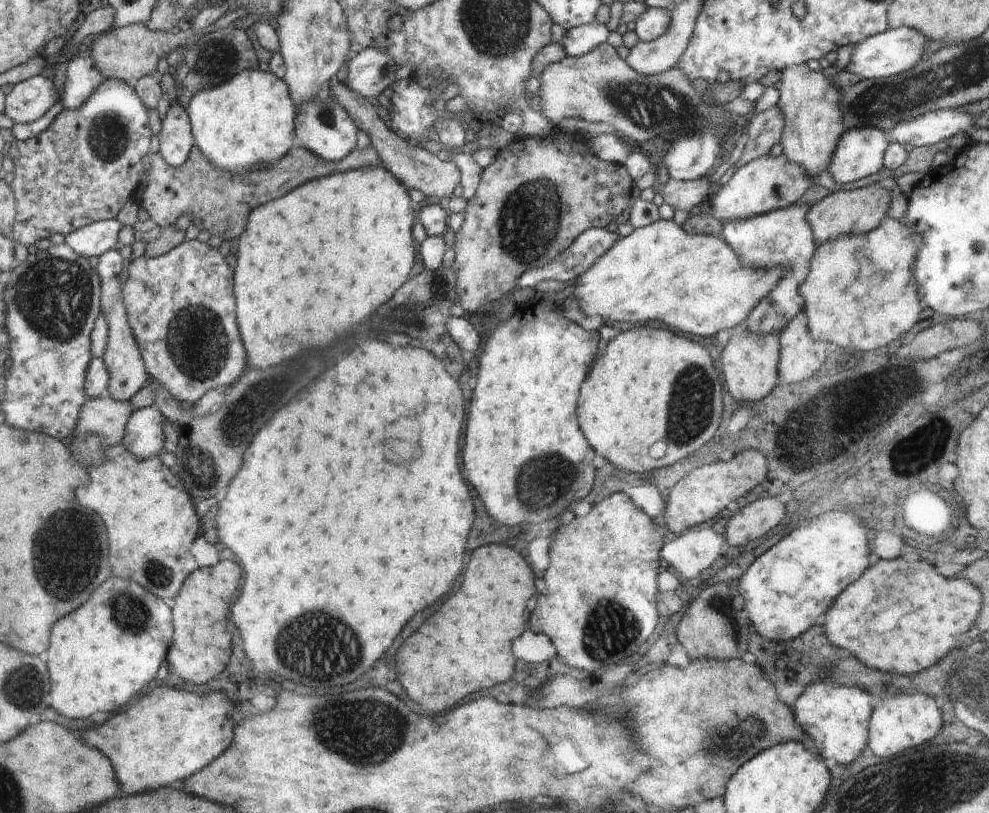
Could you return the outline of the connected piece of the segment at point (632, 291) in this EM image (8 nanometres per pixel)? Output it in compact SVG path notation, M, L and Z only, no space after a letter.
M658 219L644 228L634 229L626 237L619 237L578 280L573 294L588 316L602 316L605 323L614 322L664 322L694 336L713 336L724 328L747 324L749 314L768 296L787 272L782 265L752 268L743 265L739 254L721 237L694 234L685 231L675 221Z

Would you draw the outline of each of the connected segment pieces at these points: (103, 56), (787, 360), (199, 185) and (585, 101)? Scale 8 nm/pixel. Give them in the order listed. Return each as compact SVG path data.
M132 23L123 27L110 28L99 37L89 40L90 58L105 79L120 79L134 86L142 76L152 75L162 55L174 52L185 45L184 27L170 31L152 31L144 23Z
M800 311L779 335L779 378L784 384L802 382L818 372L826 360L828 341L815 341L809 333L807 316Z
M297 146L290 154L285 154L273 163L254 165L249 171L237 173L228 169L224 172L218 167L213 168L198 148L191 150L188 162L177 167L170 166L160 153L152 153L148 159L149 173L138 204L148 212L150 218L160 228L166 228L180 217L189 215L200 231L208 230L212 235L218 234L224 241L238 238L246 228L246 220L251 210L268 200L280 198L310 180L348 172L364 165L380 164L377 152L372 146L363 151L356 147L342 161L331 161L314 154L304 146Z
M607 41L603 42L579 57L566 55L557 63L550 63L539 77L541 85L536 94L534 106L554 125L558 126L565 118L584 119L591 123L608 122L615 128L615 134L632 138L636 142L646 142L654 138L654 134L662 132L682 132L682 134L701 131L704 127L713 129L728 129L733 133L729 142L732 144L740 131L734 134L734 126L728 124L728 112L722 105L707 94L702 94L694 89L684 72L678 67L672 67L657 75L643 75L636 72L620 58L617 49Z

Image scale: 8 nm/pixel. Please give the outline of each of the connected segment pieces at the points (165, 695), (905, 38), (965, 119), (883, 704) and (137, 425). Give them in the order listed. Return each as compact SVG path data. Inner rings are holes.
M156 686L128 710L90 728L84 734L84 740L88 746L98 748L102 754L112 758L122 792L138 794L180 782L218 758L234 738L236 722L232 716L232 702L218 692L200 696L168 686Z
M908 27L886 29L853 45L850 64L846 70L862 79L875 79L896 76L914 68L929 53L924 51L929 40L919 31Z
M949 108L948 110L928 111L910 120L899 122L889 134L891 136L890 140L896 141L902 146L903 144L912 144L912 147L923 147L935 145L964 130L972 131L971 117L969 114L963 113L958 109Z
M926 693L915 695L898 694L885 699L875 699L869 722L868 754L874 752L880 758L896 756L906 748L918 746L922 742L932 740L938 736L942 727L941 710L936 707L934 698Z
M154 405L135 410L128 419L122 444L139 459L158 455L165 442L167 420Z

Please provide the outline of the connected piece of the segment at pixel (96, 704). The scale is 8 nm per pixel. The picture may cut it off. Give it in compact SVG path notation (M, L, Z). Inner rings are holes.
M112 576L108 582L104 582L104 586L100 586L100 590L96 590L96 594L92 594L92 602L84 602L84 606L80 606L80 610L76 610L76 614L68 614L68 618L60 618L60 622L56 622L56 630L52 630L52 648L46 650L46 654L48 654L46 663L48 670L52 673L52 706L56 710L60 710L60 714L64 714L68 718L78 718L78 720L90 718L94 712L117 712L118 708L122 708L126 702L130 702L148 682L154 680L154 672L158 672L160 664L164 662L170 644L172 644L172 612L170 612L170 608L160 598L146 592L138 584Z

